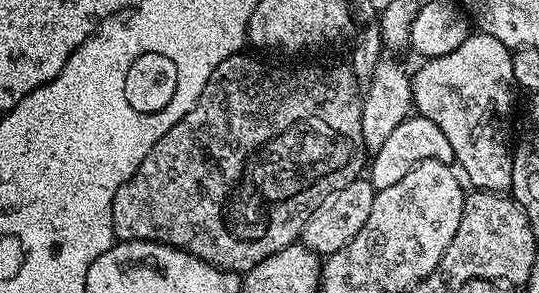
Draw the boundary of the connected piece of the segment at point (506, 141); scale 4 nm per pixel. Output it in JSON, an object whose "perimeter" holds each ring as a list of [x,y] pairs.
{"perimeter":[[[480,31],[470,32],[469,37],[465,42],[460,43],[459,47],[452,51],[451,54],[439,55],[438,57],[431,57],[422,60],[421,66],[412,74],[413,86],[413,105],[416,112],[422,117],[431,119],[431,123],[435,123],[443,131],[443,135],[447,135],[447,143],[451,143],[451,151],[454,158],[461,161],[460,172],[463,174],[464,180],[473,184],[472,188],[477,191],[484,191],[487,193],[500,193],[508,190],[513,183],[513,150],[515,148],[515,125],[513,121],[513,93],[515,94],[515,86],[513,84],[513,72],[511,71],[511,59],[513,58],[511,50],[503,43],[499,43],[499,39],[495,39],[491,35]]]}

